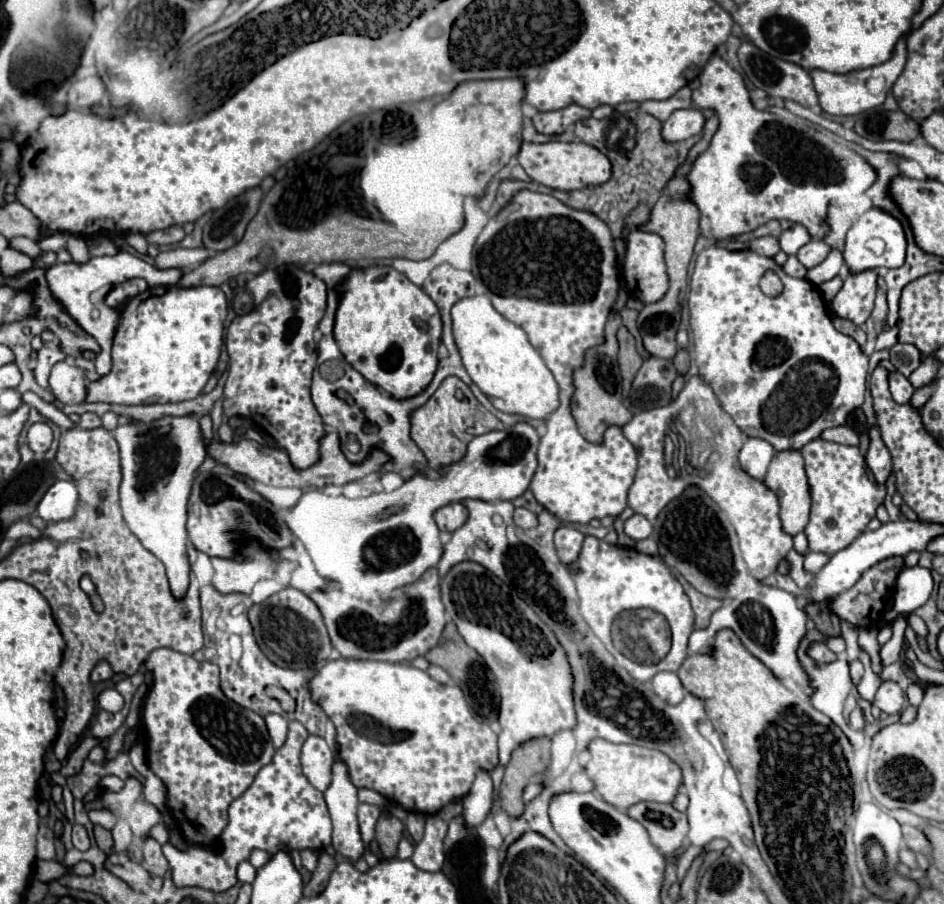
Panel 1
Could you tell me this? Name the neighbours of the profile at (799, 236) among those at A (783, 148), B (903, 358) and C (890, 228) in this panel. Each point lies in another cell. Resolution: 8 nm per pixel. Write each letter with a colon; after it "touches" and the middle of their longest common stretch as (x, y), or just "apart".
A: touches (805, 228)
B: apart
C: apart

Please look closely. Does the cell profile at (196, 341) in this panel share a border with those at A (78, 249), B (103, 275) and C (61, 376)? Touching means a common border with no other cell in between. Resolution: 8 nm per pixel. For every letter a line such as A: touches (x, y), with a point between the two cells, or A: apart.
A: apart
B: touches (112, 344)
C: touches (86, 391)

